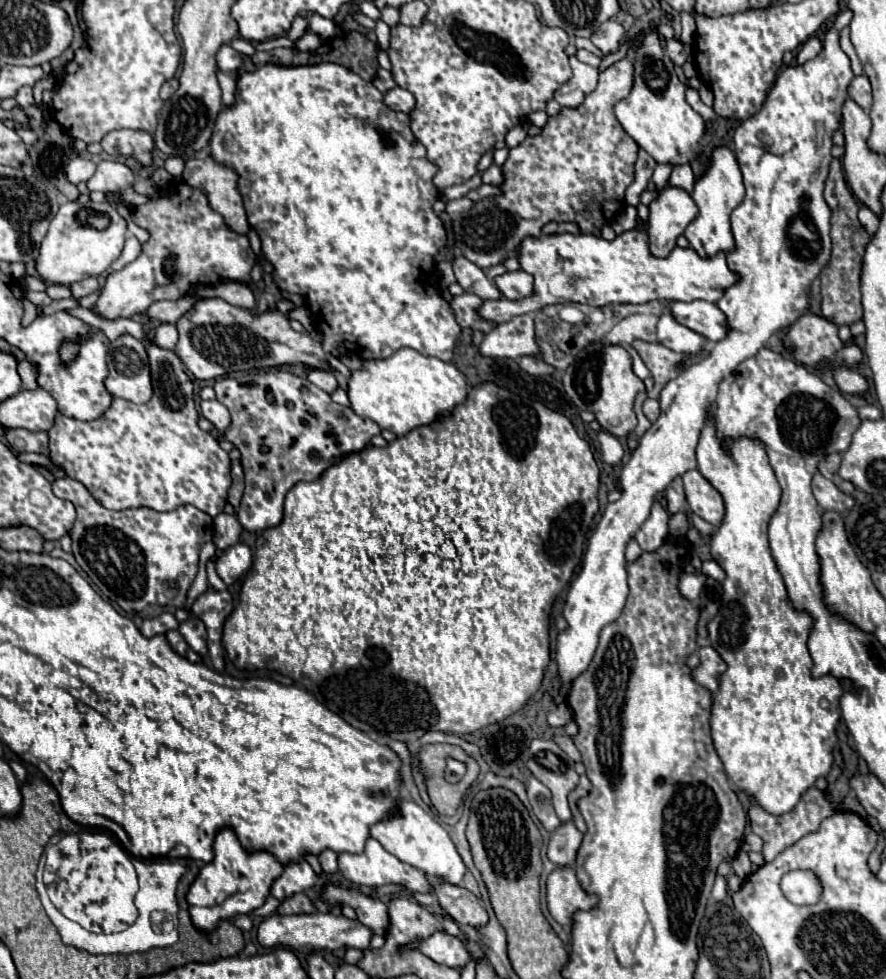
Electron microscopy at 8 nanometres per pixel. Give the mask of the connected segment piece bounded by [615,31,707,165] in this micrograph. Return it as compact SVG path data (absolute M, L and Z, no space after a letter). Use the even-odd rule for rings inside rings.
M649 31L641 39L641 47L635 55L635 83L621 103L617 103L615 113L623 129L633 137L633 141L645 149L657 163L685 165L697 159L699 143L707 131L705 121L695 113L685 101L685 85L677 79L673 63L659 43L659 35Z

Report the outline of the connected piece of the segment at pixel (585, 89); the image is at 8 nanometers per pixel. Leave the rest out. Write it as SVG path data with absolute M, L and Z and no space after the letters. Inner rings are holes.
M569 57L573 77L555 93L555 101L561 107L579 107L583 99L597 87L597 75L599 71L591 65L581 63L577 57Z

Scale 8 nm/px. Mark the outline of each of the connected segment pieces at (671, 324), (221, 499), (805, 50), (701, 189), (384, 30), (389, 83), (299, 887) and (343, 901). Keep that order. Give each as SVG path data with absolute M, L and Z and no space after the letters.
M661 315L657 321L657 339L661 345L683 353L683 355L695 355L705 345L705 337L697 335L689 327L677 323L671 315Z
M157 345L147 347L149 361L153 365L153 397L142 405L125 399L115 399L101 419L77 421L65 415L57 415L55 425L49 429L49 459L63 467L65 475L81 481L89 493L107 509L133 509L149 507L153 511L173 511L179 505L193 505L207 515L219 515L227 501L231 487L231 459L223 451L217 439L201 431L197 425L197 409L193 401L193 383L181 367L175 351L159 349Z
M811 37L803 47L801 47L801 51L797 53L797 63L799 65L803 65L805 61L809 61L809 59L813 59L813 57L817 57L817 53L821 51L821 41L817 39L817 37Z
M717 147L713 151L711 167L695 183L695 189L693 189L691 197L693 197L693 201L699 207L699 215L685 229L685 237L687 237L689 245L699 253L699 257L715 257L719 251L723 251L723 253L733 251L735 249L735 241L733 241L729 217L731 217L731 211L743 201L745 187L743 187L743 181L741 181L741 171L739 171L735 153L731 149Z
M377 21L375 33L377 33L377 45L379 45L379 49L381 51L389 51L389 27L383 21Z
M379 69L379 71L377 71L377 79L373 79L373 83L375 83L375 87L377 87L383 95L397 85L395 79L393 79L393 75L391 75L389 71L385 71L385 69Z
M307 861L301 863L289 863L281 875L281 879L277 879L277 883L273 883L271 887L271 895L277 899L289 899L295 893L307 891L317 883L317 875L311 869L311 865Z
M327 885L323 889L323 899L327 899L331 905L351 905L357 911L357 919L365 923L369 929L375 931L375 935L381 935L385 927L389 925L387 905L383 901L375 901L371 897L361 895L357 889L343 889L335 885Z

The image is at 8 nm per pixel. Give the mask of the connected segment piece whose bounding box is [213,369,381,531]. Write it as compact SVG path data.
M269 369L259 373L245 373L239 377L223 377L215 381L213 389L217 399L231 413L231 425L223 435L241 451L241 465L245 469L245 493L237 511L237 519L247 531L261 531L279 525L283 519L283 499L297 481L317 481L327 467L339 463L351 453L365 449L371 437L381 433L381 427L377 423L359 417L355 411L343 405L333 403L325 391L291 371Z

